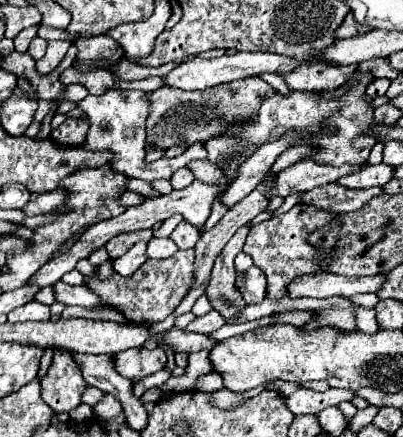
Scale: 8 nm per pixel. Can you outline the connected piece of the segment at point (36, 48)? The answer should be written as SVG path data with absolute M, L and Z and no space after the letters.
M34 38L34 42L30 44L28 52L30 52L30 56L32 56L34 60L40 60L40 58L46 54L46 40L44 40L44 38Z

